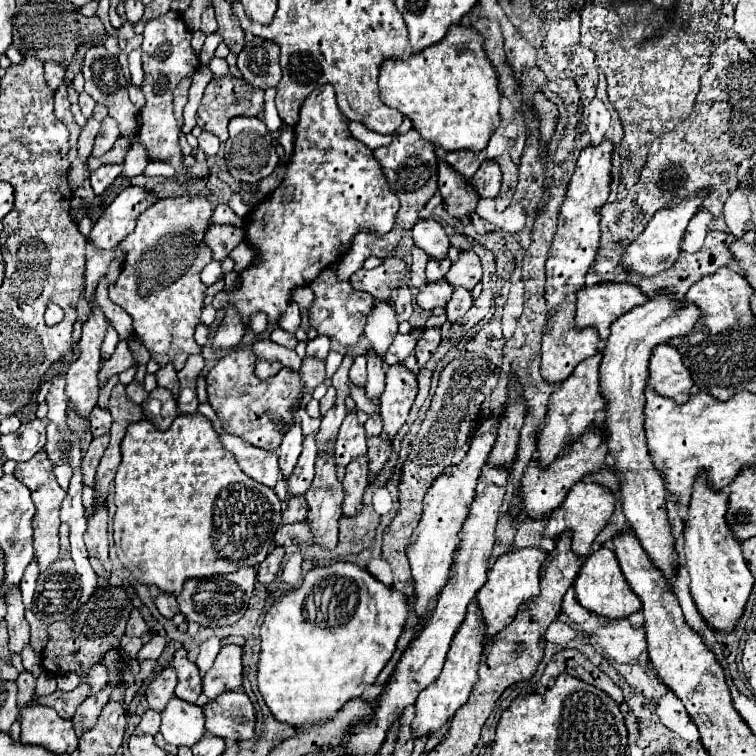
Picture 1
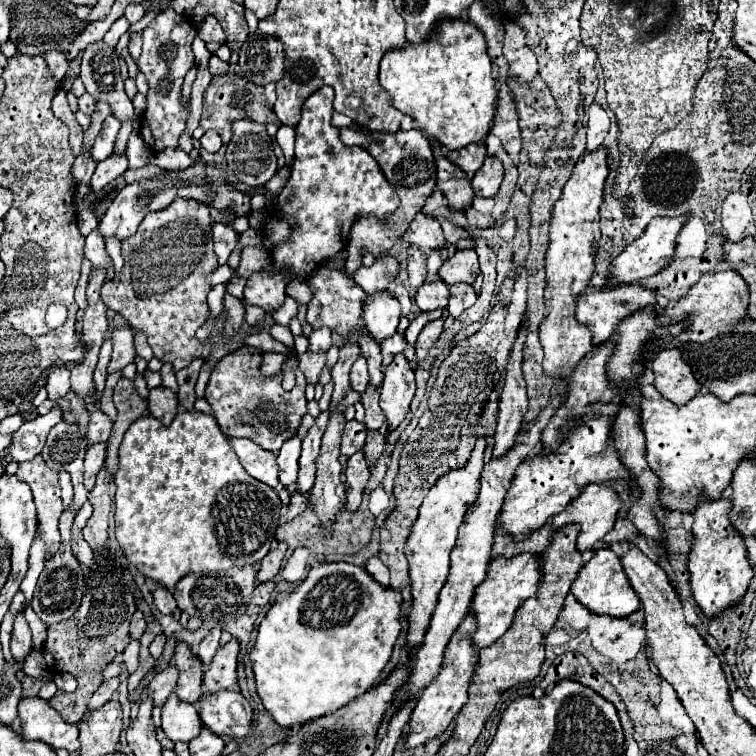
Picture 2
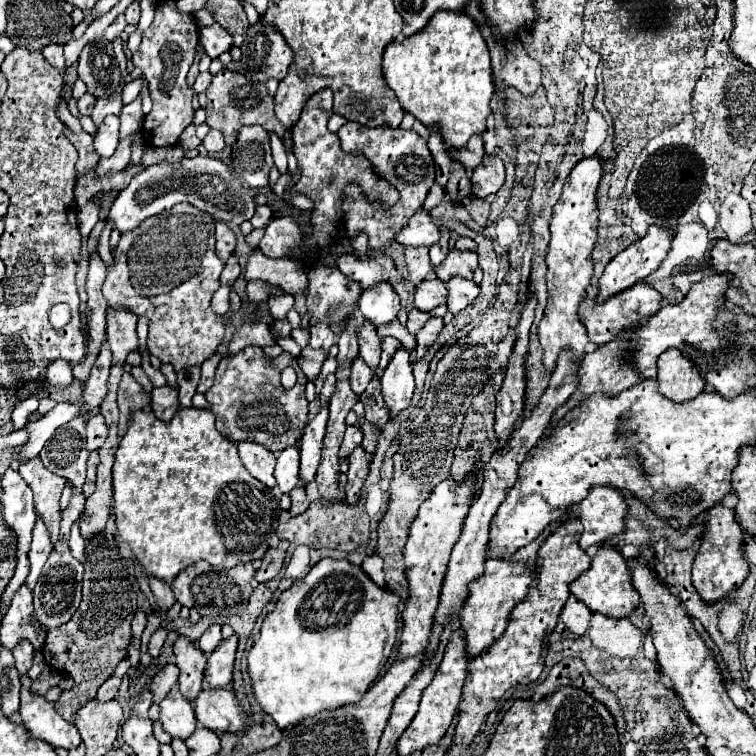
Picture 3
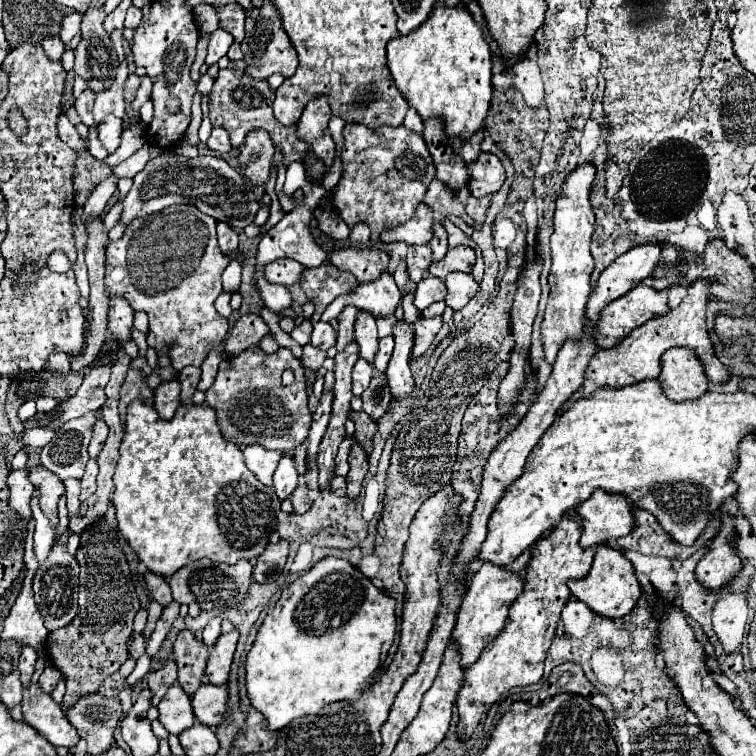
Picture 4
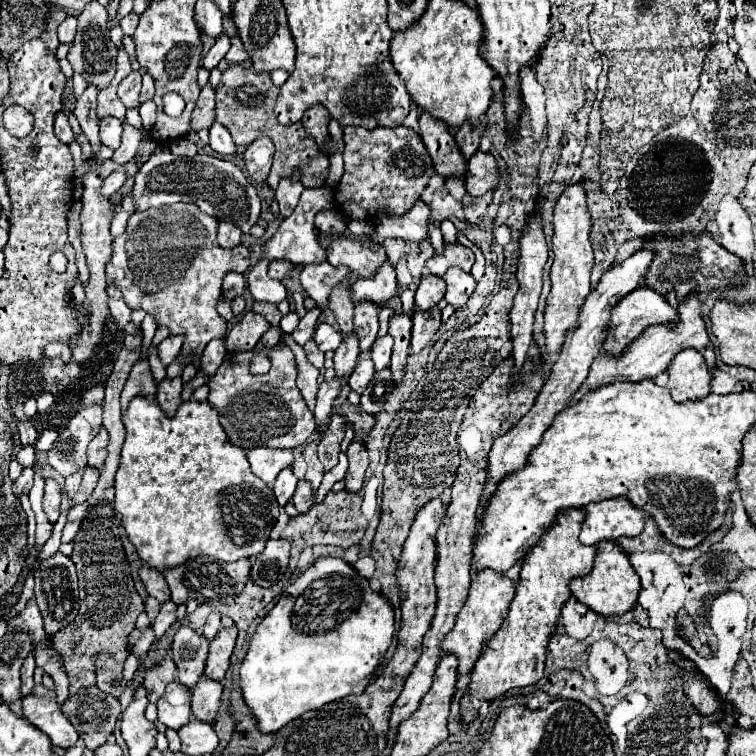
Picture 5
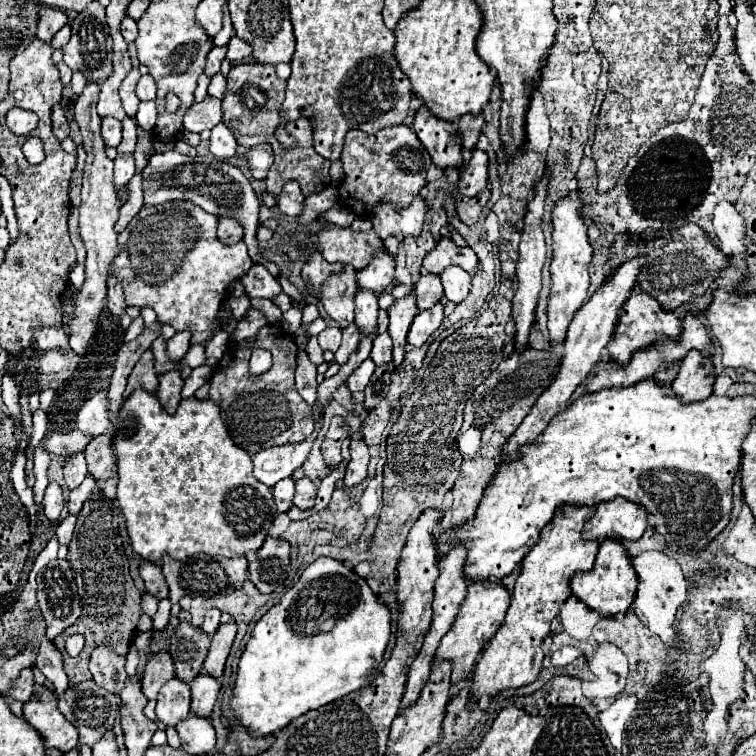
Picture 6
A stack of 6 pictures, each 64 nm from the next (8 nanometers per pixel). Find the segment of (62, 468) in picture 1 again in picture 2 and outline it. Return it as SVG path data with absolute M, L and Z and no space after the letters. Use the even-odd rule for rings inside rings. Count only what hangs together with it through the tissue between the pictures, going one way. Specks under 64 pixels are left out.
M59 472L58 478L61 487L61 497L64 507L68 506L73 498L73 486L71 482L71 477L68 472Z

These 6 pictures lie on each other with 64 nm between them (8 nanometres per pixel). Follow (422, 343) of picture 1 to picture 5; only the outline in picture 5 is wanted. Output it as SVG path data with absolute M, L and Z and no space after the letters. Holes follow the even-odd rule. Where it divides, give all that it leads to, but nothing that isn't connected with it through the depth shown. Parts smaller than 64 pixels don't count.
M430 308L424 312L414 312L412 316L412 338L410 338L410 348L412 352L420 352L430 340L432 336L438 332L440 328L440 308Z

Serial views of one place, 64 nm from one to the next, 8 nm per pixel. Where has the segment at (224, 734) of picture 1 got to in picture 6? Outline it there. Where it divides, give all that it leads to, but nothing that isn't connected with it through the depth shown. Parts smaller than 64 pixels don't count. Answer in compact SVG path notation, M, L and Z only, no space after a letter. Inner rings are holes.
M200 672L196 676L196 680L190 682L190 688L192 688L192 712L208 718L212 714L216 698L218 698L220 682L216 678L208 676L206 672Z

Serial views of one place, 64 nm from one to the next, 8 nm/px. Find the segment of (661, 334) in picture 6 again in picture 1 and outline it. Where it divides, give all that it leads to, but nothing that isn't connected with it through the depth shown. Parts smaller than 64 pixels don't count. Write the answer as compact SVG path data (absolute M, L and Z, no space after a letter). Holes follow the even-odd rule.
M628 282L586 286L578 292L576 300L576 328L592 326L600 332L600 340L606 340L610 336L610 324L646 300L648 296Z

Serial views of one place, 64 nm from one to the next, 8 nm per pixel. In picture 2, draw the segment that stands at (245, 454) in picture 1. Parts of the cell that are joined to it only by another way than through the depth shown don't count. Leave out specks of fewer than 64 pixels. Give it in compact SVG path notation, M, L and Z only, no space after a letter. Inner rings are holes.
M246 438L230 440L230 444L236 450L236 456L242 462L244 470L252 478L256 478L256 480L260 480L260 482L264 482L264 484L268 484L272 488L278 486L276 456L274 456L274 452L264 450L258 444L254 444L252 440L246 440Z

